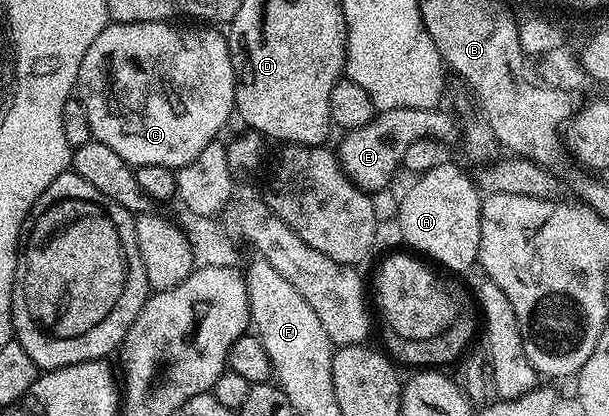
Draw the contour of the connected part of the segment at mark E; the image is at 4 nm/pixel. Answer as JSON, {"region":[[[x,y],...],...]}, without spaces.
{"region":[[[396,107],[375,112],[373,119],[364,127],[349,130],[346,137],[336,145],[338,161],[343,171],[352,179],[356,187],[365,189],[367,193],[377,194],[377,189],[382,189],[394,177],[394,172],[399,172],[404,151],[412,147],[420,139],[430,139],[439,143],[455,140],[456,123],[450,113],[445,113],[445,108],[425,109],[424,107]]]}

